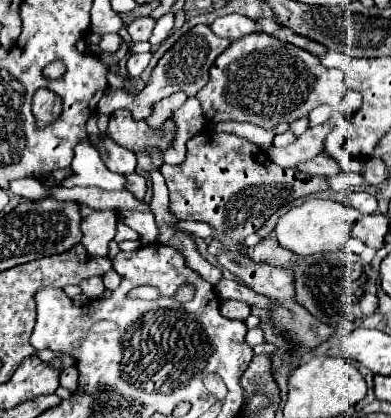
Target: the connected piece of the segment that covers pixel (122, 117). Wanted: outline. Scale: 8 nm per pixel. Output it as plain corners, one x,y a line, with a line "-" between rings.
116,110
110,116
108,126
108,134
112,136
112,140
132,150
134,154
138,152
150,154
168,149
174,140
175,132
174,122
167,119
163,130
155,134
146,120
134,120
128,110

